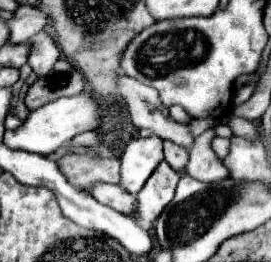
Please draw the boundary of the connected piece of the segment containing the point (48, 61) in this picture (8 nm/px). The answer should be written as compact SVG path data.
M42 32L36 36L36 40L30 42L30 48L32 48L32 54L30 54L28 64L32 66L36 76L46 76L52 70L52 66L56 64L56 60L60 58L58 46L54 44L54 40L48 34Z

